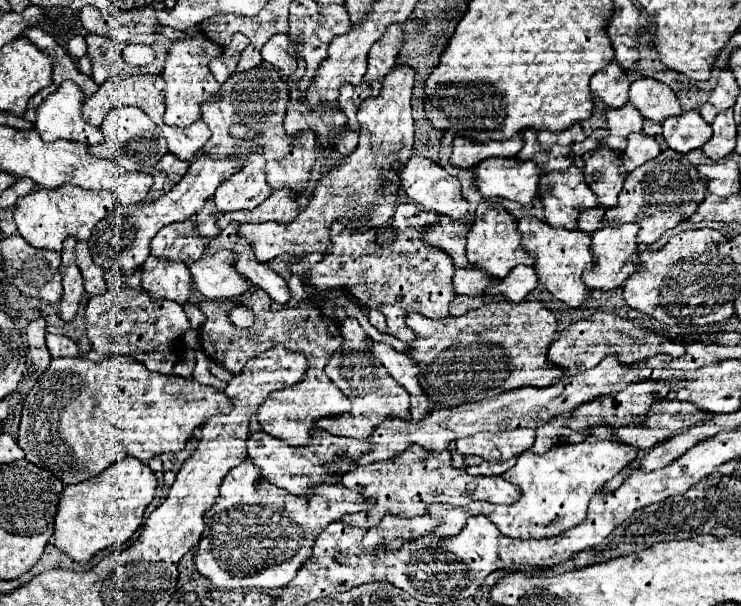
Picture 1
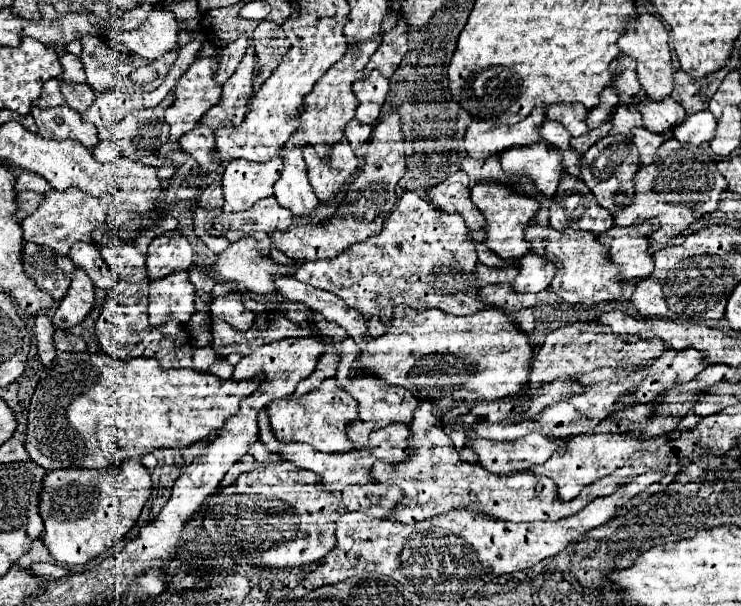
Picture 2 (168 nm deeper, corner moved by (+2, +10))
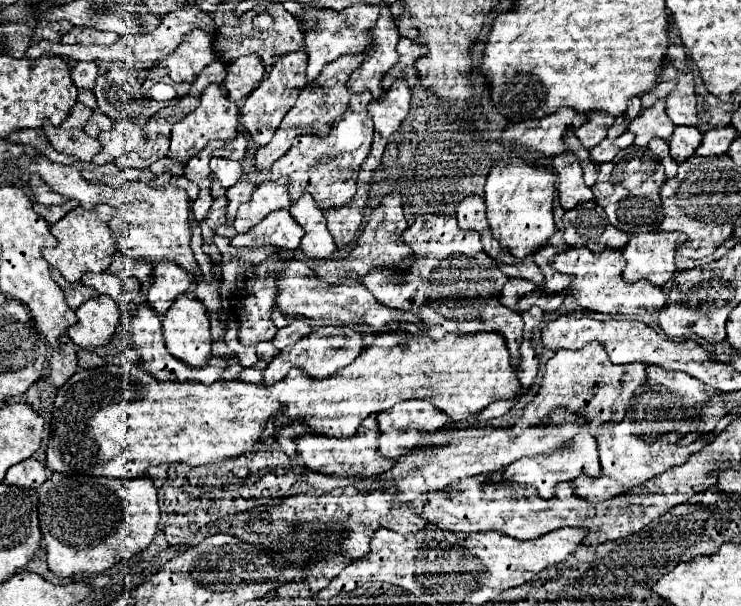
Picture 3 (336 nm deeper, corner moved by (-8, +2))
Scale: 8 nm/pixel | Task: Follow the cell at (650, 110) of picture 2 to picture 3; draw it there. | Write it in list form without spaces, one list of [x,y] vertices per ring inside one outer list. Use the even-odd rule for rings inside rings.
[[[676,127],[668,143],[670,155],[676,163],[682,163],[696,153],[700,143],[702,143],[702,133],[696,127]]]

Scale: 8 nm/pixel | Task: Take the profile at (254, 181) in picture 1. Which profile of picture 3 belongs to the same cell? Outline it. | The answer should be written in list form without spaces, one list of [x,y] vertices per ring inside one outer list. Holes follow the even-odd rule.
[[[274,181],[262,183],[254,191],[252,199],[246,205],[240,205],[238,215],[234,219],[234,227],[238,233],[248,233],[268,213],[288,207],[290,207],[290,199],[286,197],[286,189],[282,189],[282,185],[274,185]]]

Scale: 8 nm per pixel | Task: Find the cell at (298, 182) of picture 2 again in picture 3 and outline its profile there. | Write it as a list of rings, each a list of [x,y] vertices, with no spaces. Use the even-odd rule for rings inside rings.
[[[300,197],[296,205],[290,207],[290,215],[306,231],[300,249],[308,259],[328,259],[336,251],[336,245],[326,229],[324,213],[314,205],[312,197]]]

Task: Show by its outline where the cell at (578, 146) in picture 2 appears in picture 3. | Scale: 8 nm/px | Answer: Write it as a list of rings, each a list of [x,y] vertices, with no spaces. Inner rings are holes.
[[[626,131],[624,135],[616,137],[616,139],[604,139],[598,147],[594,147],[590,151],[592,155],[592,161],[594,163],[606,163],[606,161],[612,161],[614,155],[626,147],[630,147],[634,143],[634,135],[630,131]]]

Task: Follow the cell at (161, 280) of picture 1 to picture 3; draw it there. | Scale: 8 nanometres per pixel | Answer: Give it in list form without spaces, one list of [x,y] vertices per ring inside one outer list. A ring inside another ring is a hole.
[[[190,293],[178,297],[178,301],[174,301],[174,305],[166,311],[166,317],[162,319],[162,333],[164,333],[166,349],[178,361],[190,367],[204,367],[210,361],[212,337],[210,337],[210,323],[206,317],[206,307],[198,299],[194,299]]]

